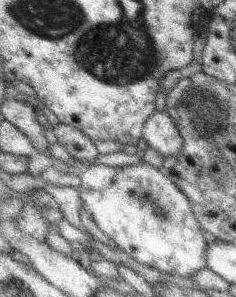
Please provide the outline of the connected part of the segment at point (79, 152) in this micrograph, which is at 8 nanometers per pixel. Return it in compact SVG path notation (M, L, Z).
M57 124L52 128L56 142L67 151L67 153L77 159L77 161L91 161L97 157L97 150L88 137L85 137L78 129L68 125Z

